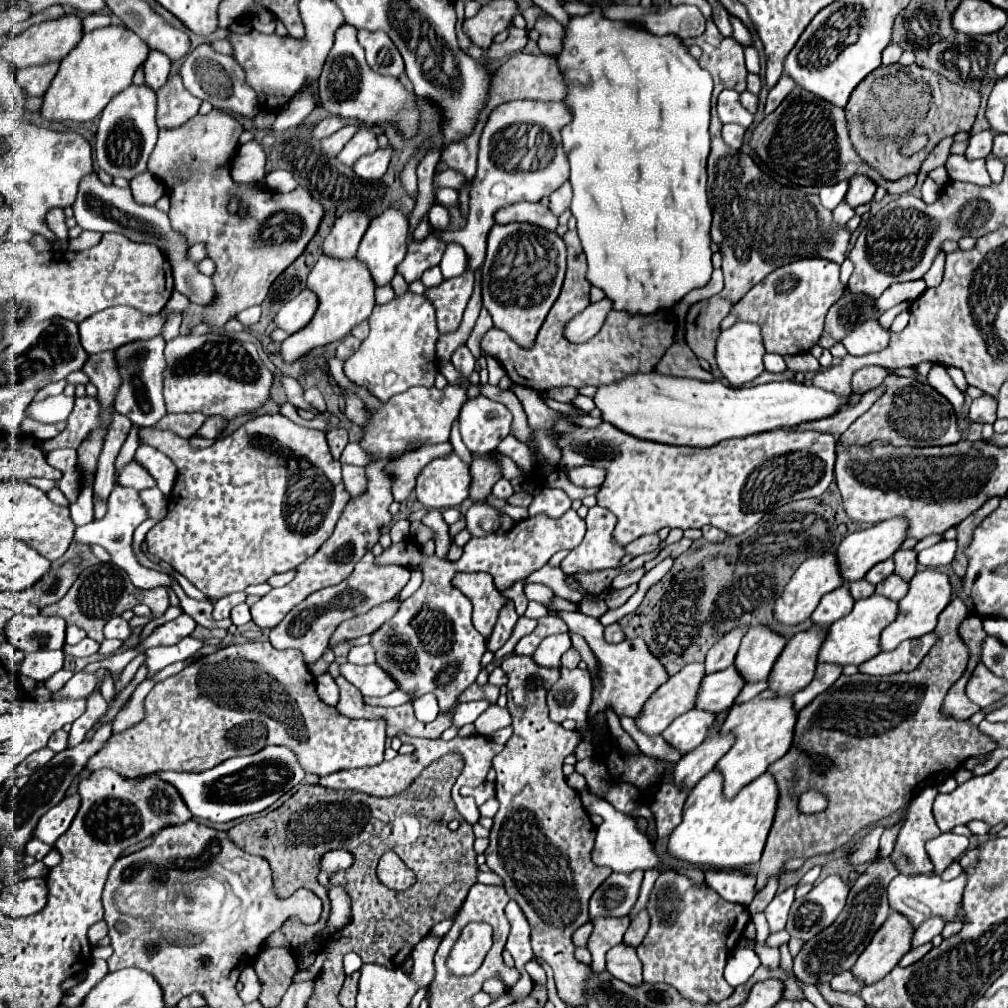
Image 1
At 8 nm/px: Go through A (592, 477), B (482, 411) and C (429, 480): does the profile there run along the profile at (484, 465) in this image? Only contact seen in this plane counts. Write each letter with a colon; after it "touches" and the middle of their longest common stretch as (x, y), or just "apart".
A: apart
B: touches (485, 453)
C: touches (471, 481)

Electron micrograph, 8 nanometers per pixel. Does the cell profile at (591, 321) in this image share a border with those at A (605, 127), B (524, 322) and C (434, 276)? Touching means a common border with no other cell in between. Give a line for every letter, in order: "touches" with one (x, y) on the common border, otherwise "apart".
A: touches (610, 302)
B: apart
C: apart

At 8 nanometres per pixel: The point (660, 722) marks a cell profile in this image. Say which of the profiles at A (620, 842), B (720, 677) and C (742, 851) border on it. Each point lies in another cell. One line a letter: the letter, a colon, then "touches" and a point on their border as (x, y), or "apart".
A: apart
B: touches (699, 690)
C: apart

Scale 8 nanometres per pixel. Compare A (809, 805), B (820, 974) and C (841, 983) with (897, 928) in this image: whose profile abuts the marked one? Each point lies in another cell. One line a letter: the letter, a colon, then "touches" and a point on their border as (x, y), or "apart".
A: apart
B: touches (870, 941)
C: touches (856, 979)

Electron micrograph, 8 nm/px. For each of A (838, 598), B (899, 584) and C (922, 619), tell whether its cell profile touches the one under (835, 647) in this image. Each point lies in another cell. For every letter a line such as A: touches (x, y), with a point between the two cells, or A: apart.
A: touches (844, 615)
B: touches (886, 596)
C: touches (888, 625)

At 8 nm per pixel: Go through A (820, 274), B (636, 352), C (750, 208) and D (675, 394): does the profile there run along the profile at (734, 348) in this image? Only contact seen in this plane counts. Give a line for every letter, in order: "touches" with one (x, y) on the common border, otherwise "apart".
A: touches (761, 331)
B: apart
C: touches (715, 358)
D: touches (734, 386)

